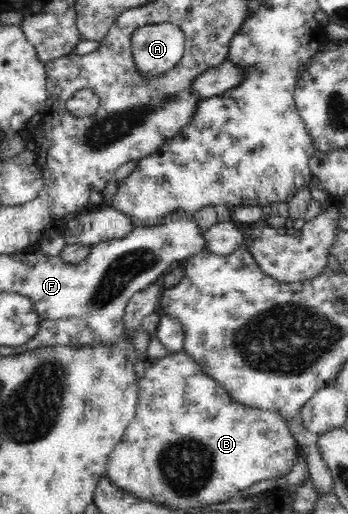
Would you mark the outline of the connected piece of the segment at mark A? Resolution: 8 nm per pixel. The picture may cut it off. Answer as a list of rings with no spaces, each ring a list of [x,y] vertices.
[[[170,23],[147,24],[134,30],[130,48],[140,77],[152,81],[176,66],[184,50],[184,33]]]

